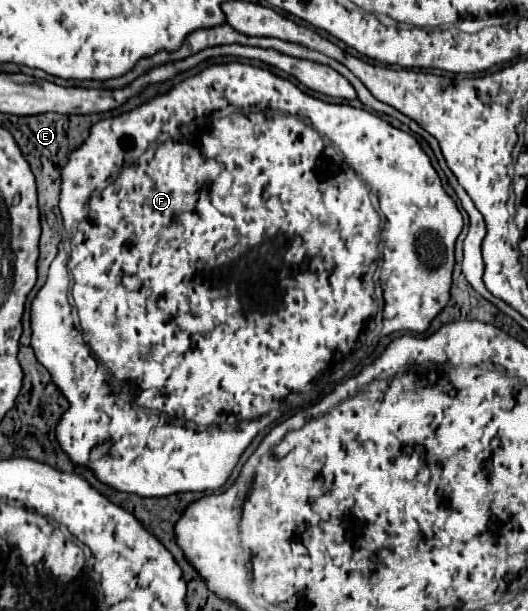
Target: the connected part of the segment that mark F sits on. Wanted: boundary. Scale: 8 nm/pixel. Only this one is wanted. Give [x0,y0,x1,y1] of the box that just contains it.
[31,62,463,498]

